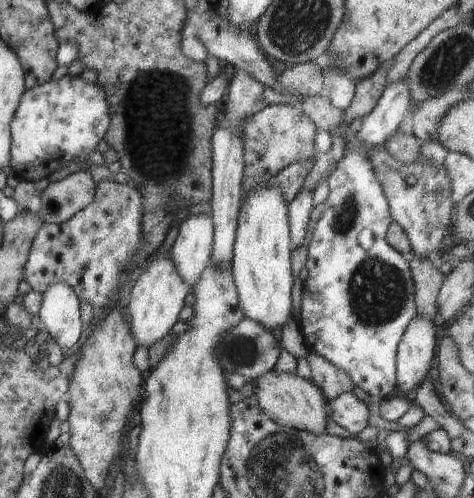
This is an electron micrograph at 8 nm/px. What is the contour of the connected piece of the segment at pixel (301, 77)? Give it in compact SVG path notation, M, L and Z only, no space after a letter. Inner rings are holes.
M314 61L288 66L277 78L290 94L318 95L325 92L323 70Z

